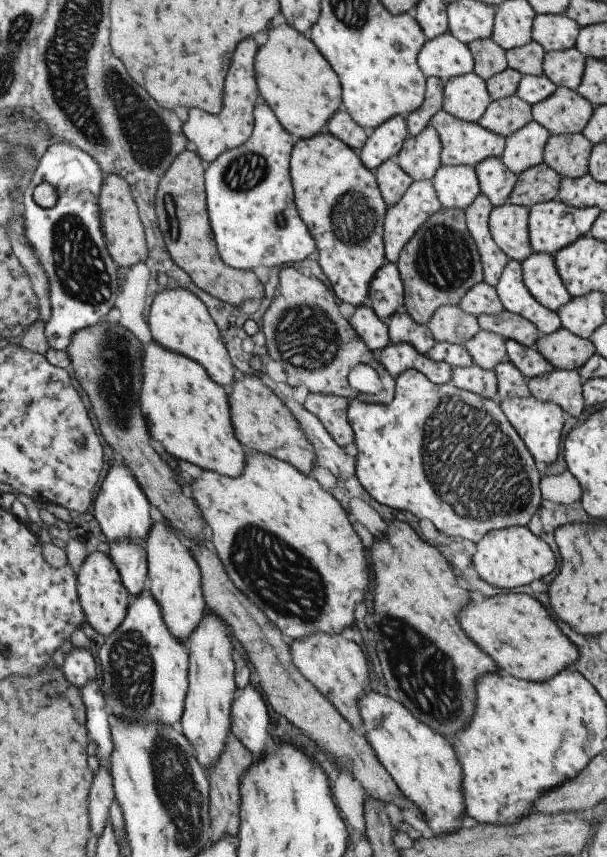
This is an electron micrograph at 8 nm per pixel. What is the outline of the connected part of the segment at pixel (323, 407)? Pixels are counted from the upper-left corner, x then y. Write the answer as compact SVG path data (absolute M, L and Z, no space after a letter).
M308 393L303 407L322 422L339 447L355 442L354 433L347 417L350 399L343 396Z

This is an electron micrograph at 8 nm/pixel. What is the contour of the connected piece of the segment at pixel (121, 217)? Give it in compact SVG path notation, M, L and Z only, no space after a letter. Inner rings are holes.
M107 175L100 193L99 207L101 210L101 227L110 256L118 267L131 267L146 262L149 248L145 235L145 228L131 188L121 176Z

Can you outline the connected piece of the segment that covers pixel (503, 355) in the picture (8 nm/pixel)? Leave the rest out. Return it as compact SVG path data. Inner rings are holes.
M480 329L463 346L470 353L474 363L488 370L494 370L498 363L509 360L505 339L484 329Z

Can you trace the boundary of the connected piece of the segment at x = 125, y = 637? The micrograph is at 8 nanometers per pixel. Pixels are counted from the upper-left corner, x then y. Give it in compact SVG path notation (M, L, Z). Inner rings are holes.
M143 590L130 600L127 616L122 624L105 638L98 652L102 668L102 690L105 692L108 710L117 717L129 721L160 721L165 725L180 725L189 685L189 650L186 643L177 639L166 626L161 606L149 590Z

